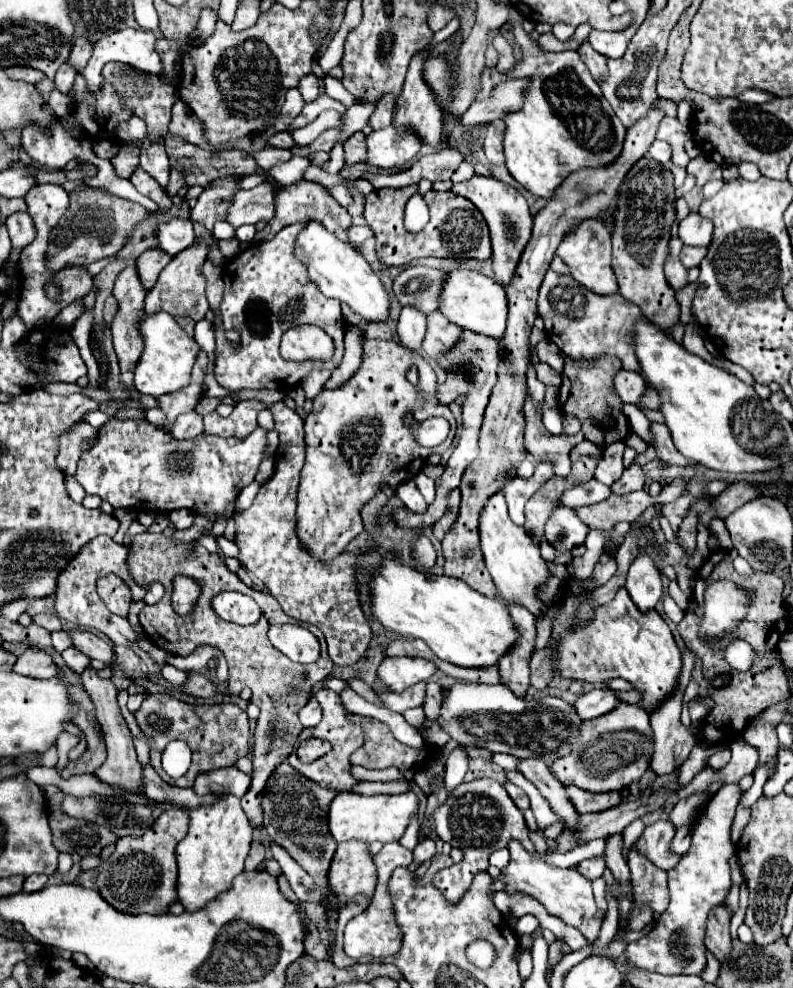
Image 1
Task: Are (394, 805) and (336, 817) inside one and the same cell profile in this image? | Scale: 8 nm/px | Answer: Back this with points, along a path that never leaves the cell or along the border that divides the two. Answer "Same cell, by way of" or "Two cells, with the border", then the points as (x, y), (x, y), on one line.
Same cell, by way of (365, 816)

